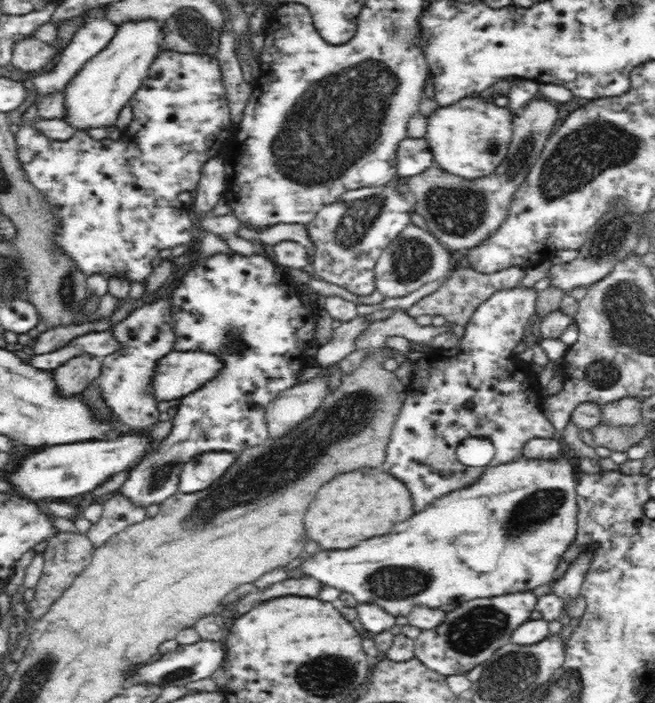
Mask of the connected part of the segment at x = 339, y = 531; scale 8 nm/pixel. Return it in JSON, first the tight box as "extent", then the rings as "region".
{"extent":[306,470,414,550],"region":[[[378,470],[342,474],[316,494],[306,514],[306,530],[312,540],[326,550],[352,548],[366,538],[392,532],[396,522],[414,514],[414,500],[408,486],[384,470]]]}

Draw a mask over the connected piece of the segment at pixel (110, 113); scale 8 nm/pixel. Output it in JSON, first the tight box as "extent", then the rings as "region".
{"extent":[65,17,164,130],"region":[[[154,17],[130,19],[117,25],[114,36],[91,58],[65,88],[66,121],[79,130],[114,124],[120,111],[148,78],[150,66],[162,54],[164,20]]]}

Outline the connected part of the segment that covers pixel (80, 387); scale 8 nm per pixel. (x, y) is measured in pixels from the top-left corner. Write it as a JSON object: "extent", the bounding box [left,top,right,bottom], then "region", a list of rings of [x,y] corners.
{"extent":[53,354,102,393],"region":[[[84,354],[67,360],[53,374],[64,393],[84,393],[100,377],[102,364],[101,357]]]}

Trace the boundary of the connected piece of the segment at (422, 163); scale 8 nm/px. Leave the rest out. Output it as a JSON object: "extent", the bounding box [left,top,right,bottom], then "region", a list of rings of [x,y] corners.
{"extent":[397,137,440,177],"region":[[[426,137],[408,138],[398,148],[397,173],[400,176],[416,177],[428,168],[440,169],[430,141]]]}

